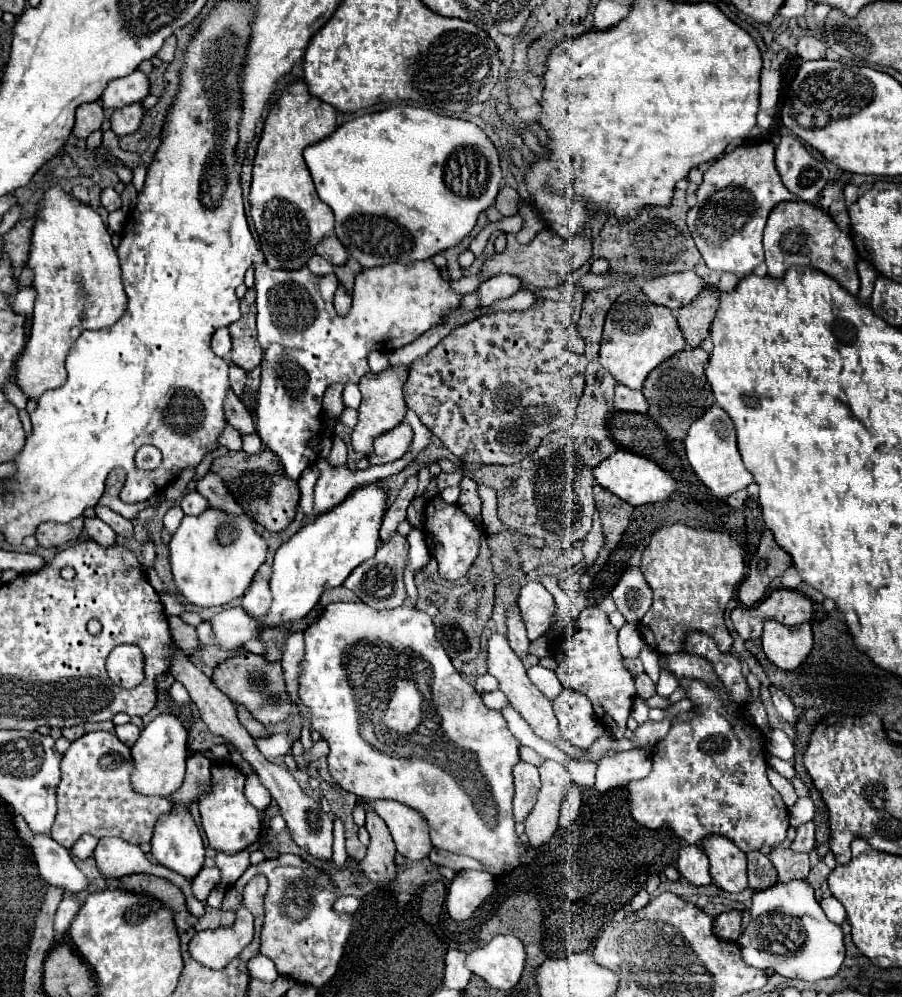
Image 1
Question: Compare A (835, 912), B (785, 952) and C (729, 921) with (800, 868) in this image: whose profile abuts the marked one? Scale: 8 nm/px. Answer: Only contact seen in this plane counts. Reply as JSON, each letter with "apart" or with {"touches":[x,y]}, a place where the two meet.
{"A":"apart","B":{"touches":[792,879]},"C":"apart"}

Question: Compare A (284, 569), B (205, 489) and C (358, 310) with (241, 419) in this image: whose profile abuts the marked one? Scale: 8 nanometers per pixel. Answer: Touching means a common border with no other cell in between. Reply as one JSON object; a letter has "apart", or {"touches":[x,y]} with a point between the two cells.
{"A":"apart","B":"apart","C":{"touches":[254,420]}}

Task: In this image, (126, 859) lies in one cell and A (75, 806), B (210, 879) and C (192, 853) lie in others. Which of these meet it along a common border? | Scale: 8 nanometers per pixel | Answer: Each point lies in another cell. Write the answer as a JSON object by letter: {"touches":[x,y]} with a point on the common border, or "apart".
{"A":{"touches":[120,838]},"B":{"touches":[193,893]},"C":{"touches":[173,871]}}

